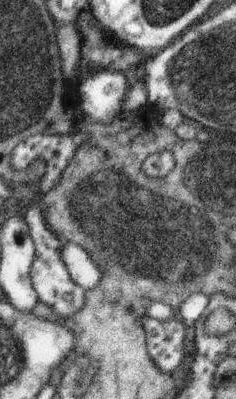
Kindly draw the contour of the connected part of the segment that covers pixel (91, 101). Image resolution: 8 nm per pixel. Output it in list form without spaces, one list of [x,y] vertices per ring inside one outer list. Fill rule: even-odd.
[[[102,70],[81,77],[74,91],[80,110],[89,116],[90,121],[109,124],[123,114],[127,87],[127,78],[123,73]]]

